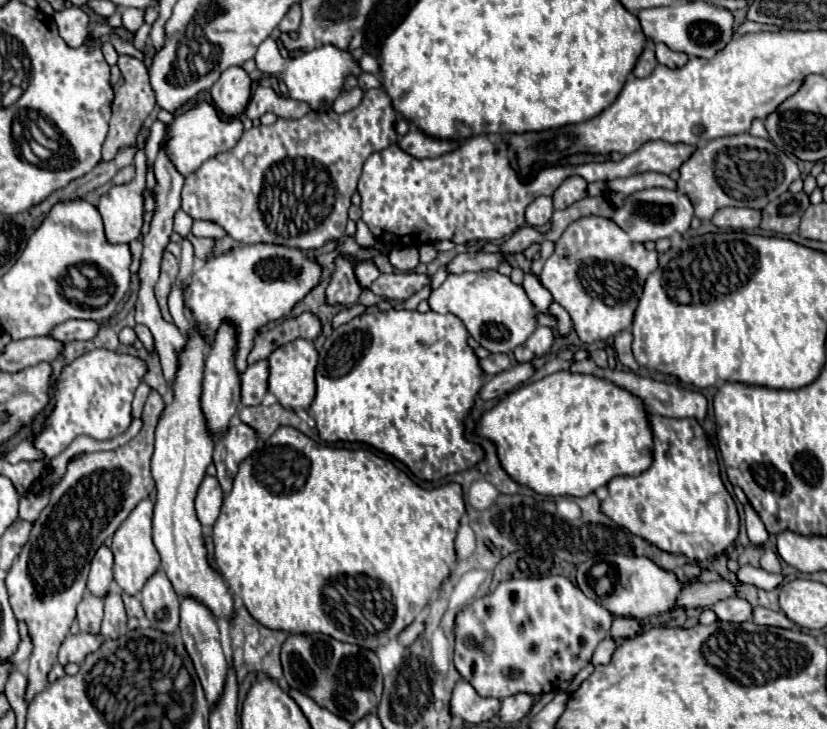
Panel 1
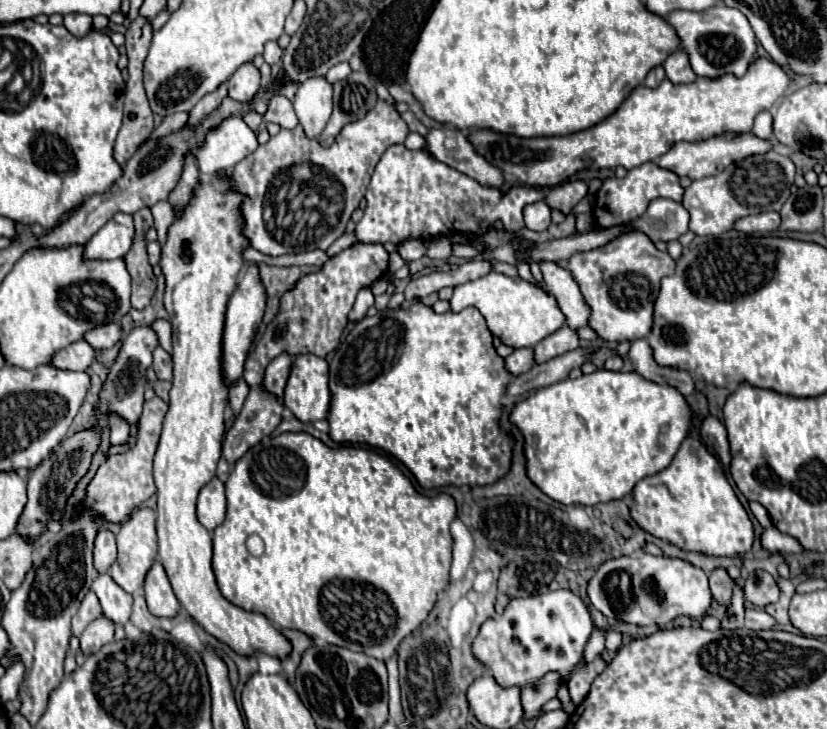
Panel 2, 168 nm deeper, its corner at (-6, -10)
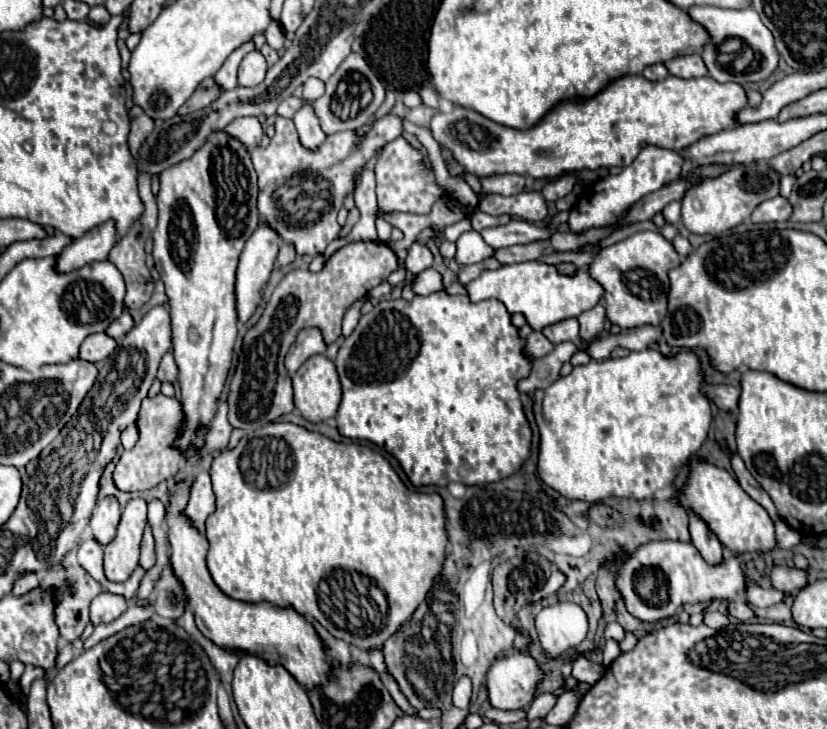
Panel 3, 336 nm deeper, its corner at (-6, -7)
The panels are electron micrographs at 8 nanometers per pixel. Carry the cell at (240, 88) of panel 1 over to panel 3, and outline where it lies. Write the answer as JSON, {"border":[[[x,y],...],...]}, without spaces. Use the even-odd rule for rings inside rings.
{"border":[[[250,51],[240,63],[238,83],[244,87],[256,87],[266,77],[266,71],[268,71],[268,65],[264,55],[260,51]]]}

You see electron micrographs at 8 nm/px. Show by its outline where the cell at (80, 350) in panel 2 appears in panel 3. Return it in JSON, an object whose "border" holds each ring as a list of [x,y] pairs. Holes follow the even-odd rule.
{"border":[[[94,333],[90,337],[84,339],[82,347],[80,347],[80,359],[86,359],[86,361],[102,361],[106,357],[110,357],[114,353],[114,347],[116,347],[116,339],[112,339],[110,335],[106,333]]]}

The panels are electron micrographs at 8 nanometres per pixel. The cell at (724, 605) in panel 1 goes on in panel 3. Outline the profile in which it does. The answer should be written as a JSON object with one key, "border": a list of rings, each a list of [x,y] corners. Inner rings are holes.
{"border":[[[688,511],[688,529],[690,529],[690,539],[696,545],[696,549],[702,553],[702,557],[708,563],[720,563],[722,561],[722,545],[716,539],[716,535],[710,531],[706,521],[698,519],[698,515]]]}

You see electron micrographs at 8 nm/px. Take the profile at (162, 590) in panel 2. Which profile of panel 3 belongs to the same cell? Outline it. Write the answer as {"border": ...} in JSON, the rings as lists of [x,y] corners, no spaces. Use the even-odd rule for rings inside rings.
{"border":[[[146,523],[146,531],[142,535],[142,547],[140,547],[140,565],[144,569],[150,569],[156,563],[156,555],[154,555],[154,537],[152,537],[152,527],[150,523]]]}

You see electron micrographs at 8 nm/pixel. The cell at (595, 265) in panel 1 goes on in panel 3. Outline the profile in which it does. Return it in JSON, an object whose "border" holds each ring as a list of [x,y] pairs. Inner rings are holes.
{"border":[[[638,231],[610,247],[604,247],[594,261],[590,263],[590,275],[604,287],[606,315],[608,319],[622,327],[640,327],[640,325],[658,325],[668,307],[670,279],[668,271],[678,267],[680,255],[668,239],[656,231]]]}

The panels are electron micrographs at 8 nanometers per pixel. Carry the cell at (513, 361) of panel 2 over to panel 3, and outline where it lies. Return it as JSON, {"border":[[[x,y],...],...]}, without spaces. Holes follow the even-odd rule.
{"border":[[[534,331],[532,335],[528,335],[526,341],[528,341],[528,343],[526,343],[526,351],[528,351],[534,359],[544,357],[546,353],[550,353],[550,351],[554,349],[554,343],[550,343],[550,339],[546,339],[540,331]]]}

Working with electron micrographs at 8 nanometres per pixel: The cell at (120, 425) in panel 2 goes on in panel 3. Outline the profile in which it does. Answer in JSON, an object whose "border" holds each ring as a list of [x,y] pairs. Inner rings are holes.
{"border":[[[130,425],[122,433],[122,445],[124,445],[124,449],[132,449],[136,445],[136,441],[138,441],[138,429],[136,429],[136,425]]]}

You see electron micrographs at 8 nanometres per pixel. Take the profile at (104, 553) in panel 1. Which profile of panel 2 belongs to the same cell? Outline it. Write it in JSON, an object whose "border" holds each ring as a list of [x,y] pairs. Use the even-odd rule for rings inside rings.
{"border":[[[100,530],[94,542],[94,566],[100,574],[106,574],[116,558],[116,538],[108,530]]]}

